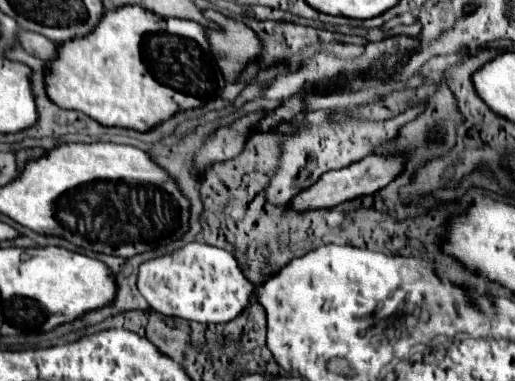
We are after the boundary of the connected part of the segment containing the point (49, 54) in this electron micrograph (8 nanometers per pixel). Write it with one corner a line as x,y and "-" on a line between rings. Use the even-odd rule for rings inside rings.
20,30
18,38
20,38
20,44
26,52
30,52
30,54
46,60
46,62
54,60
56,54
58,54
58,48
60,48
60,44
56,44
54,40
42,36
42,34
36,34
36,32

